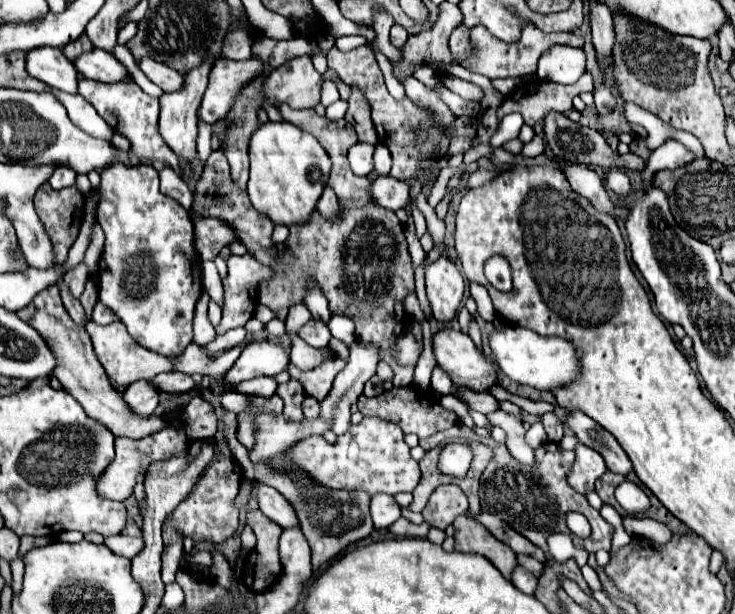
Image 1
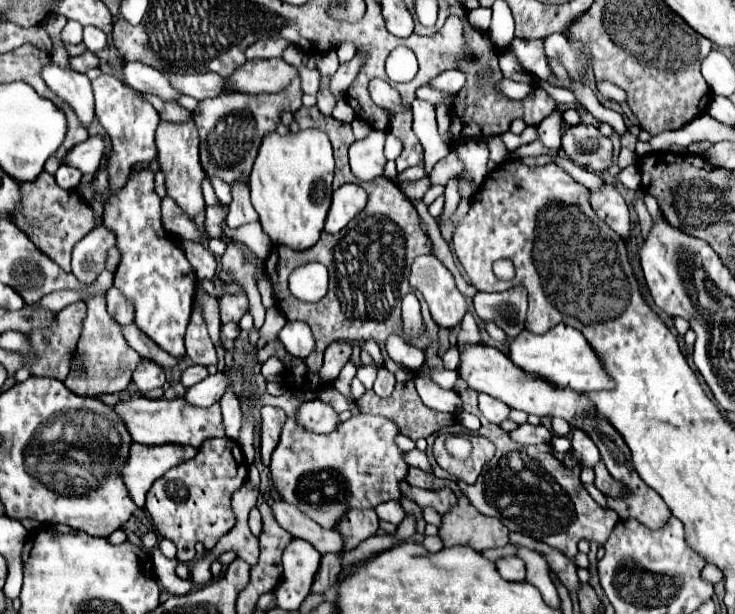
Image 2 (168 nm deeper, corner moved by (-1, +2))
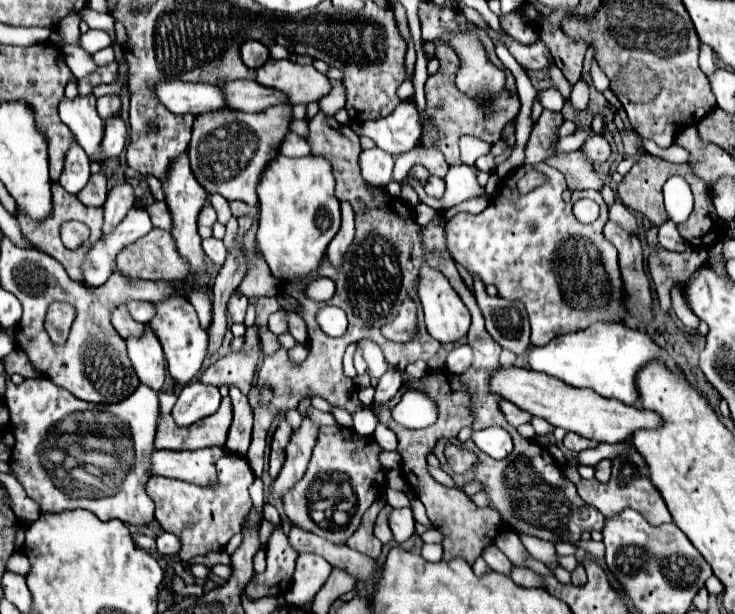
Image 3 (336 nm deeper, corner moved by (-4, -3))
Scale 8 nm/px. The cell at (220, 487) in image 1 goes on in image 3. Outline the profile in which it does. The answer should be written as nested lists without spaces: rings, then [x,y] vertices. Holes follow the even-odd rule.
[[[222,456],[218,460],[218,486],[202,488],[196,484],[184,484],[174,478],[152,476],[146,484],[148,496],[156,504],[156,520],[166,532],[176,534],[182,540],[180,560],[188,562],[198,554],[208,554],[212,550],[224,550],[228,540],[242,530],[242,522],[252,508],[248,494],[254,482],[254,472],[244,456]]]

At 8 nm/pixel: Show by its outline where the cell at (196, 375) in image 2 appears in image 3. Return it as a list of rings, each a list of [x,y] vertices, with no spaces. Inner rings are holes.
[[[256,326],[246,328],[244,346],[238,352],[228,352],[218,358],[202,376],[200,382],[212,386],[238,386],[242,382],[252,384],[256,374],[256,366],[260,362],[260,334]]]

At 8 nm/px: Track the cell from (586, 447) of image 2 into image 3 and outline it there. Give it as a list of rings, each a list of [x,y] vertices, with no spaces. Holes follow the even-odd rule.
[[[566,432],[566,436],[564,436],[564,448],[568,448],[568,450],[580,452],[580,450],[586,450],[586,448],[594,448],[594,446],[598,446],[598,442],[596,442],[596,440],[588,440],[588,438],[582,438],[582,436],[574,434],[574,432]]]

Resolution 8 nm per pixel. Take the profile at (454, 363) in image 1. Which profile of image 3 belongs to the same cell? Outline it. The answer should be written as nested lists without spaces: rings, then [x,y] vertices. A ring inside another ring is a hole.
[[[500,368],[494,372],[494,378],[490,380],[492,392],[500,394],[502,398],[514,402],[516,406],[532,412],[534,416],[546,418],[552,426],[564,428],[570,432],[576,432],[584,438],[594,438],[596,442],[624,442],[634,436],[636,430],[648,430],[648,428],[660,428],[664,424],[662,416],[656,412],[626,406],[618,400],[602,398],[600,394],[588,390],[588,388],[572,388],[552,376],[544,376],[542,372],[526,370],[526,368]]]

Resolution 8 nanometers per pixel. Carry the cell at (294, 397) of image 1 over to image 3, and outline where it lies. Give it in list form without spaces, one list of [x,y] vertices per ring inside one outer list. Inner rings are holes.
[[[342,426],[320,427],[318,441],[304,478],[282,498],[286,516],[292,520],[292,524],[306,532],[322,536],[334,544],[346,544],[346,540],[358,530],[362,514],[372,506],[374,500],[384,496],[388,468],[378,462],[378,454],[380,446],[372,438],[358,436],[354,429]]]

